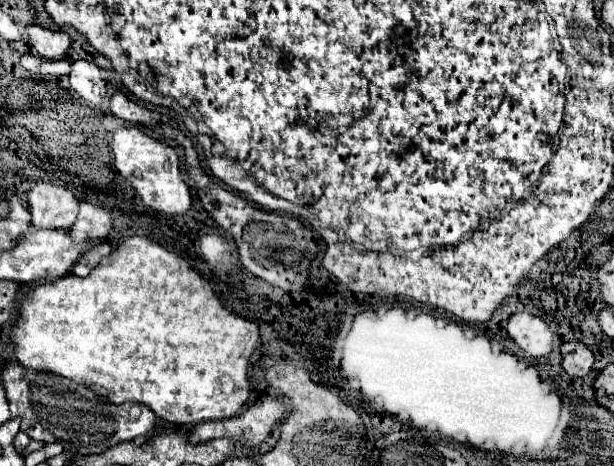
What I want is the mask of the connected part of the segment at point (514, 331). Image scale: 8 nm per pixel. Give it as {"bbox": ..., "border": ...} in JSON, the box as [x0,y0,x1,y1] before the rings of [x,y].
{"bbox":[506,313,554,357],"border":[[[514,313],[506,325],[508,335],[514,343],[528,353],[530,357],[546,357],[552,349],[554,333],[550,327],[536,315],[530,313]]]}

